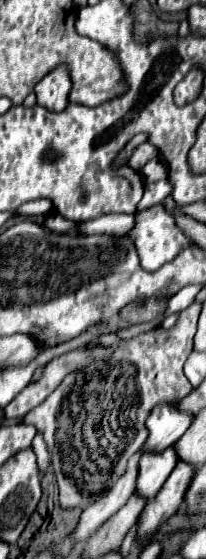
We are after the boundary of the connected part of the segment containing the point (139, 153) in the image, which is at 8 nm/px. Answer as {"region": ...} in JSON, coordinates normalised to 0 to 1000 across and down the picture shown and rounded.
{"region":[[[675,259],[675,263],[646,270],[636,284],[626,284],[626,299],[655,302],[655,306],[675,306],[714,288],[752,284],[762,277],[772,277],[772,270],[762,270],[743,259]]]}

